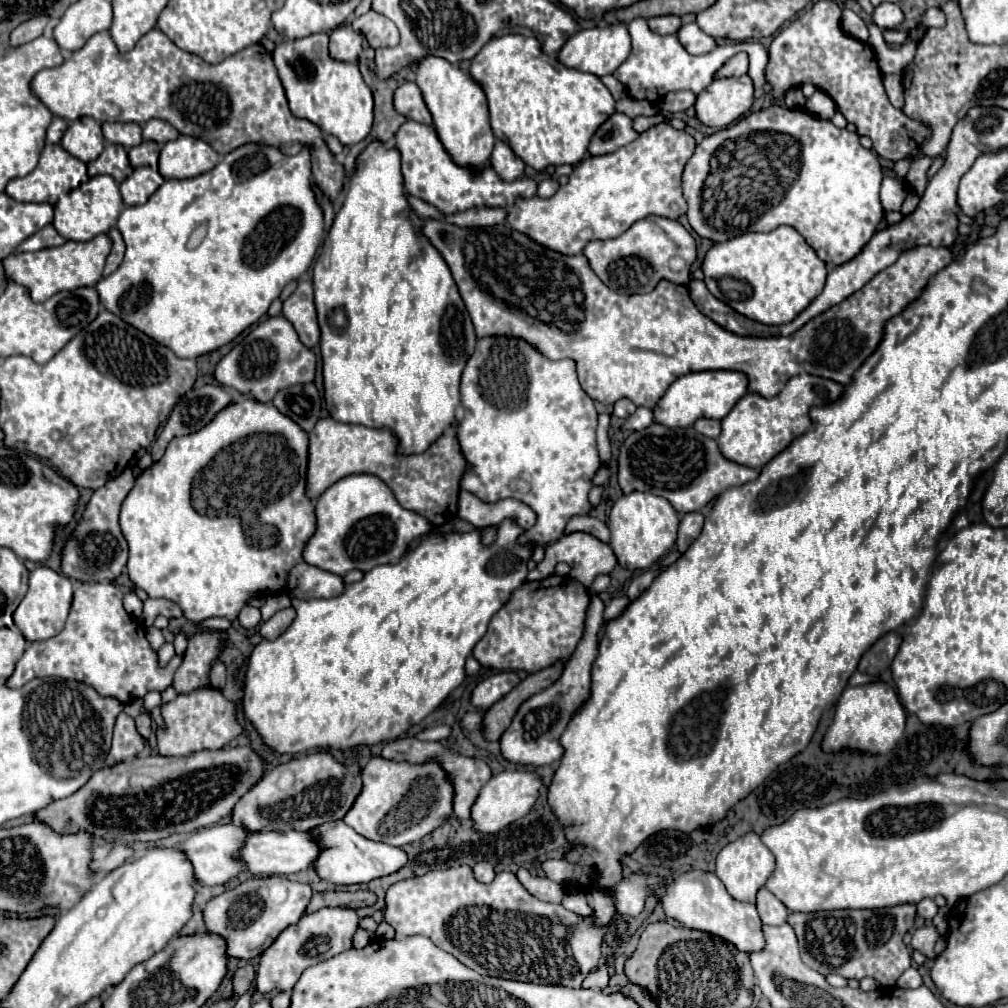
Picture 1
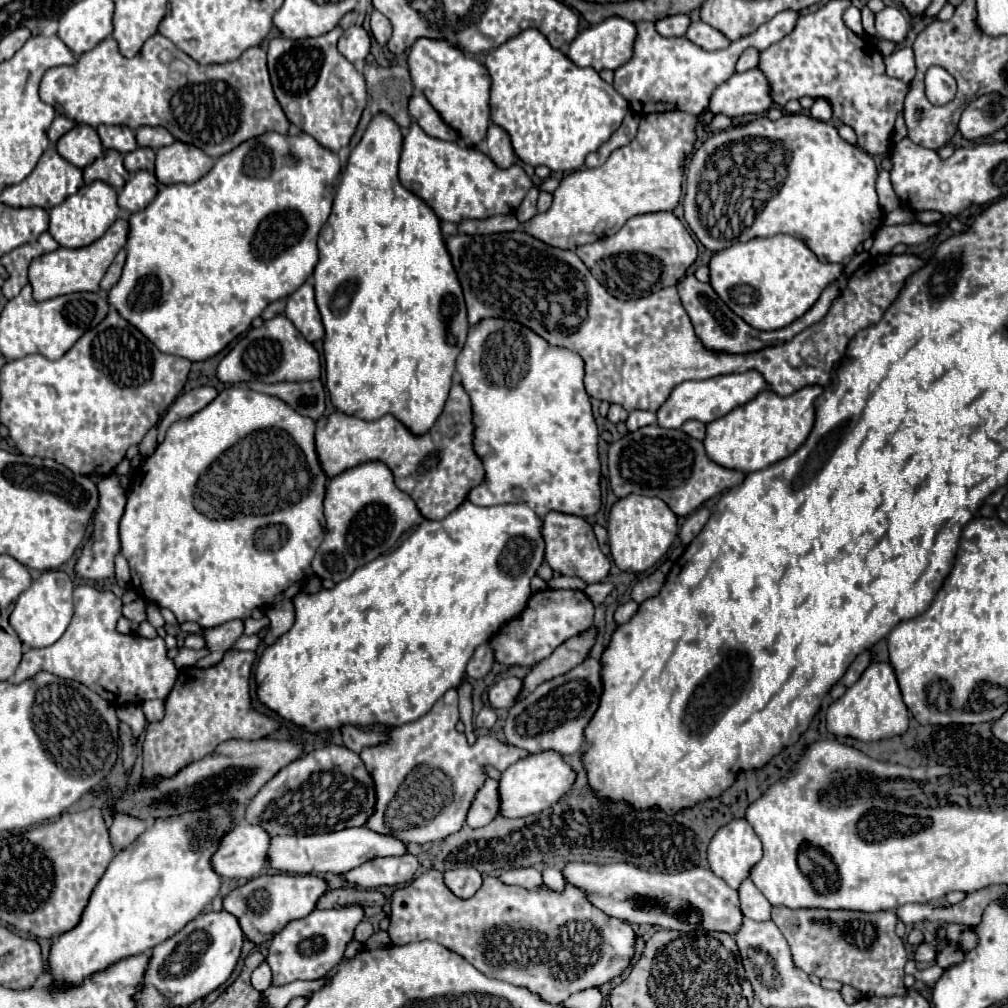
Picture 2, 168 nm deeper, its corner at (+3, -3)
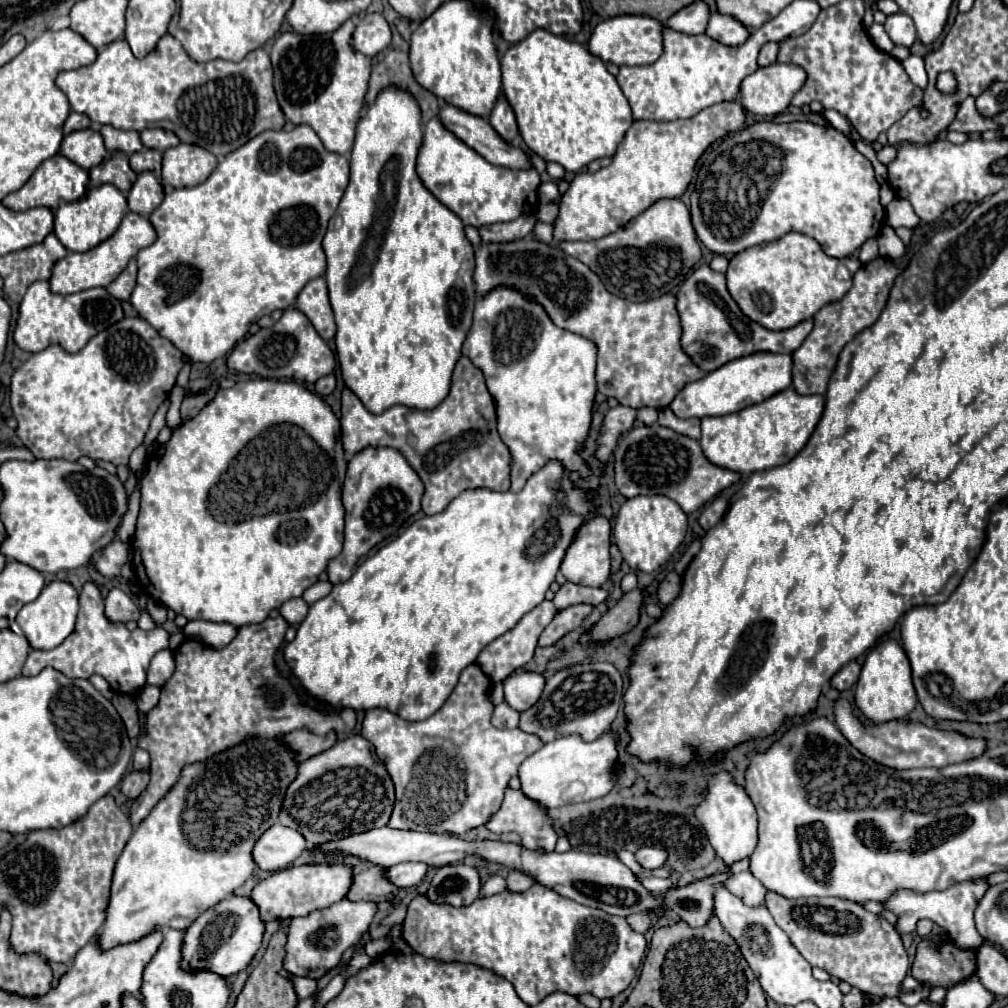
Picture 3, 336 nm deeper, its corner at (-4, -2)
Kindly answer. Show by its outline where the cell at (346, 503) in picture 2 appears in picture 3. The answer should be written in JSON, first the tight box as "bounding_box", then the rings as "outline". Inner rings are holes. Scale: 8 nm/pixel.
{"bounding_box":[328,447,424,585],"outline":[[[366,447],[356,453],[346,471],[346,479],[342,485],[342,505],[344,505],[344,549],[338,557],[328,563],[328,579],[332,585],[348,581],[354,573],[354,567],[360,557],[364,557],[372,547],[382,543],[384,539],[398,533],[398,529],[420,511],[420,497],[424,493],[424,485],[414,469],[406,463],[398,449],[390,447]]]}

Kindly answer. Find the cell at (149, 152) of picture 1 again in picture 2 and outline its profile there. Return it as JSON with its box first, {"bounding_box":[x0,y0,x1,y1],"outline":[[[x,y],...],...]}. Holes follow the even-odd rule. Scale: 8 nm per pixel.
{"bounding_box":[125,148,155,172],"outline":[[[137,148],[125,156],[125,166],[129,172],[153,170],[153,164],[155,164],[155,150],[151,148]]]}

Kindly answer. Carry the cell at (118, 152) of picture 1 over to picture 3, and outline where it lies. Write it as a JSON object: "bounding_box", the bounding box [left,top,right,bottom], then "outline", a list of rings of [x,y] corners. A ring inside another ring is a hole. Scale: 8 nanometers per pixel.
{"bounding_box":[89,151,136,195],"outline":[[[114,151],[104,163],[89,170],[89,180],[91,187],[112,183],[126,195],[136,181],[136,173],[130,169],[128,157],[122,151]]]}

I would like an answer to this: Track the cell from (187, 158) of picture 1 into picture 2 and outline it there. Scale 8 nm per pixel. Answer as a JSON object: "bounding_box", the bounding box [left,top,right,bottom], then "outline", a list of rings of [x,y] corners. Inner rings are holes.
{"bounding_box":[155,140,213,184],"outline":[[[175,140],[171,146],[157,150],[155,174],[161,184],[193,184],[211,170],[213,162],[203,150]]]}

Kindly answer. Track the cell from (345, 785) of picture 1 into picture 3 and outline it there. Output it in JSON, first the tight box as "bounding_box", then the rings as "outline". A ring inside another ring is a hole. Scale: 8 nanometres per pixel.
{"bounding_box":[278,735,394,845],"outline":[[[350,735],[298,765],[298,775],[286,789],[278,823],[304,835],[310,845],[320,845],[350,833],[384,827],[392,805],[394,787],[382,761],[376,759],[374,747],[362,735]]]}

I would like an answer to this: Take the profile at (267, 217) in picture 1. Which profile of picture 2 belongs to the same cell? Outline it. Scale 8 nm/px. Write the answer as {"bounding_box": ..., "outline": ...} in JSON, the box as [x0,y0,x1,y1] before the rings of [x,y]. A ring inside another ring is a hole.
{"bounding_box":[109,132,341,362],"outline":[[[267,132],[257,138],[251,138],[243,144],[239,144],[235,150],[223,154],[215,166],[195,184],[171,184],[161,186],[155,200],[141,212],[135,212],[129,216],[131,232],[127,238],[127,262],[121,274],[121,280],[111,288],[109,292],[109,304],[117,308],[117,312],[127,318],[135,328],[141,330],[145,338],[149,338],[159,350],[165,354],[175,354],[181,358],[187,358],[191,362],[207,360],[215,354],[219,354],[231,340],[235,340],[241,332],[249,328],[249,324],[261,316],[261,312],[275,300],[287,298],[291,292],[295,292],[311,274],[317,264],[317,234],[321,226],[327,222],[331,214],[331,202],[333,202],[333,184],[341,172],[339,156],[315,142],[309,134],[289,136],[289,134],[277,134]]]}

